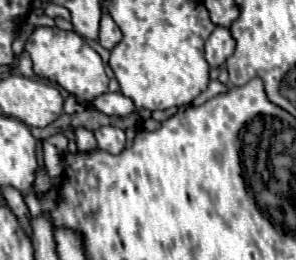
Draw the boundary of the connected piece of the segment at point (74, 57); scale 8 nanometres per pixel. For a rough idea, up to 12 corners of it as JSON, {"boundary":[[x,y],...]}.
{"boundary":[[35,28],[33,72],[83,102],[107,92],[101,56],[77,32]]}

